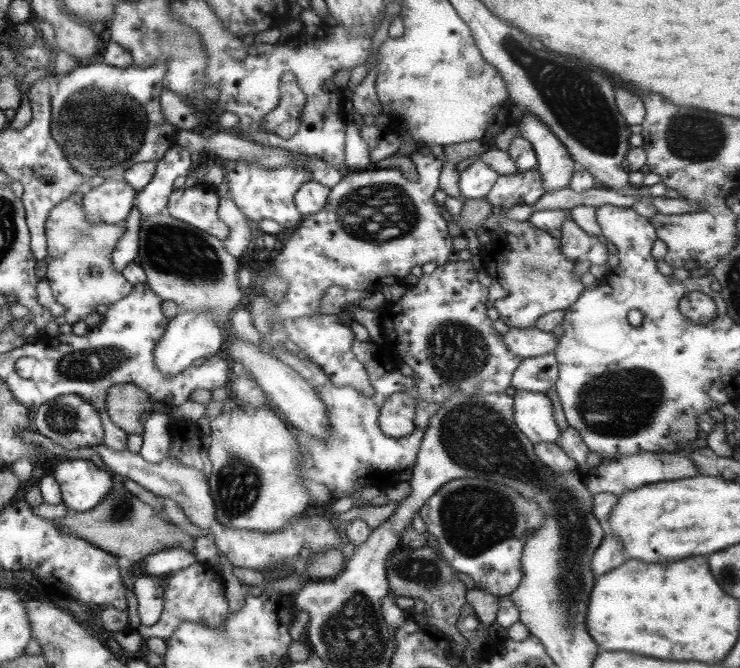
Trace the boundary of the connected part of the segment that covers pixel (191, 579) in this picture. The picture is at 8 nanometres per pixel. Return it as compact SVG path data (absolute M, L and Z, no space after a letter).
M199 563L191 564L174 573L164 574L163 578L156 578L163 586L161 590L161 614L153 626L139 626L139 636L141 638L169 639L171 633L181 625L183 621L201 623L211 629L221 625L221 621L231 613L227 600L224 596L224 582L220 574L215 574L211 570L203 570Z

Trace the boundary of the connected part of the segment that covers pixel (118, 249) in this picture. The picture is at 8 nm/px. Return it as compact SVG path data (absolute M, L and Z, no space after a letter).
M134 206L123 223L125 232L121 234L111 253L111 266L115 272L123 270L125 264L135 262L138 256L139 221L141 221L141 215Z

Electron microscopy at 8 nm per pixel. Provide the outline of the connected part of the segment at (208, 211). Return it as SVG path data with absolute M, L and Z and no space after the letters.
M201 184L179 187L171 191L166 211L175 219L183 221L219 240L225 240L229 227L217 217L218 197L214 186Z

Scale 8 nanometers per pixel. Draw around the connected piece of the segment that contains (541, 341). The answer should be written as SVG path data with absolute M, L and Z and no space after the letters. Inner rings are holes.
M511 328L501 333L501 343L507 351L521 359L552 352L557 347L557 337L550 332L532 328Z

